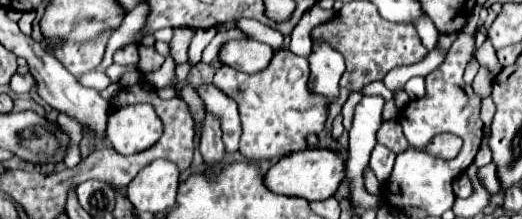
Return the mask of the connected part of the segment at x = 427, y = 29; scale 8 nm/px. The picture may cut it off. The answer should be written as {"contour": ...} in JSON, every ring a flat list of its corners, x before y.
{"contour":[[424,17,424,21,420,21,420,25,416,25,416,29,418,29,422,43,426,43,428,49,434,49,436,39,438,39,438,29,432,25,432,21,428,17]]}

